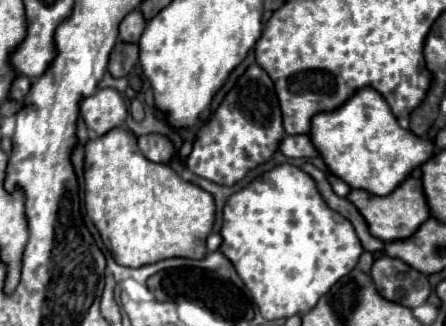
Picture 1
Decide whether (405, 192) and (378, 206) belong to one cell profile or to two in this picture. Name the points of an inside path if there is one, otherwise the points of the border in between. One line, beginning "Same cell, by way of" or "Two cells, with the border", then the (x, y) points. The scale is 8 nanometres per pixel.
Same cell, by way of (393, 203)

